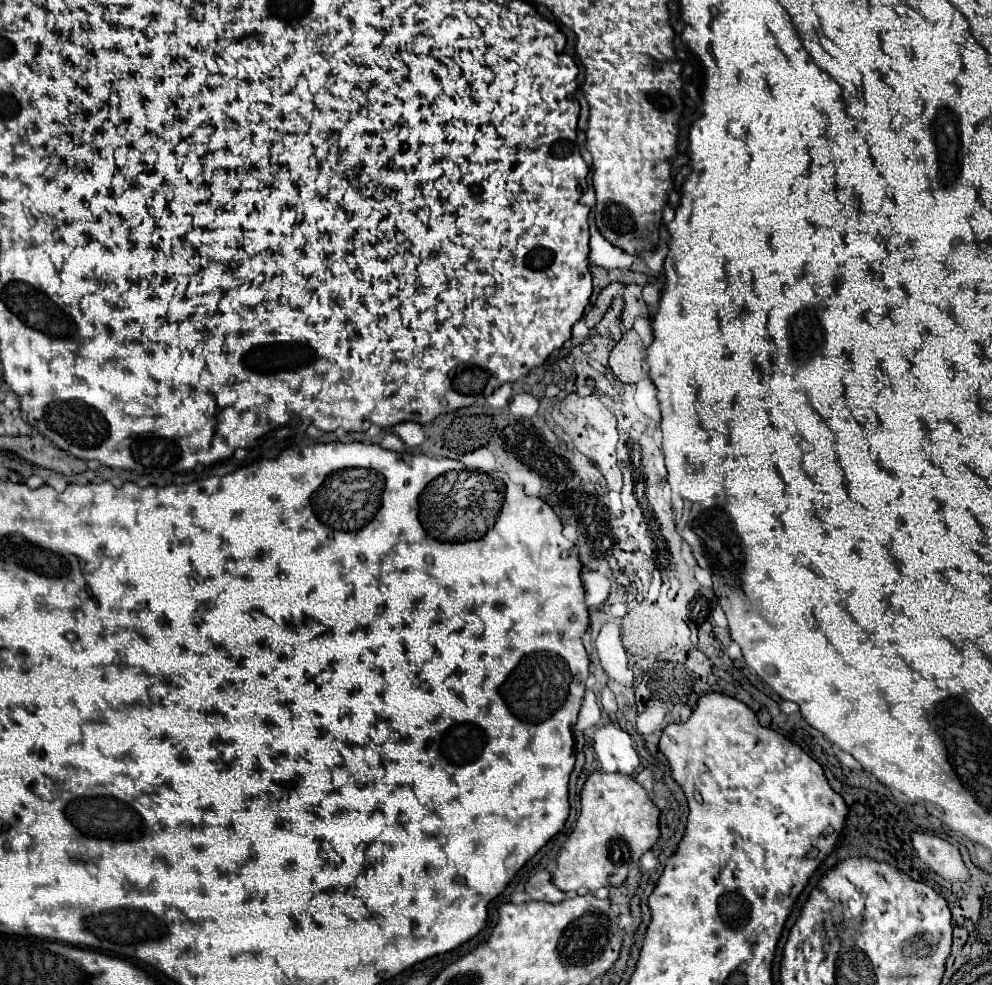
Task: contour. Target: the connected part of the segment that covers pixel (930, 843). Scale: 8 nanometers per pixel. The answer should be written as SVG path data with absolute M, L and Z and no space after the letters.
M915 831L911 835L913 847L919 855L919 859L929 865L937 875L941 875L943 879L949 881L967 881L969 873L963 865L961 853L955 845L951 845L949 841L931 835L931 833L921 833Z

